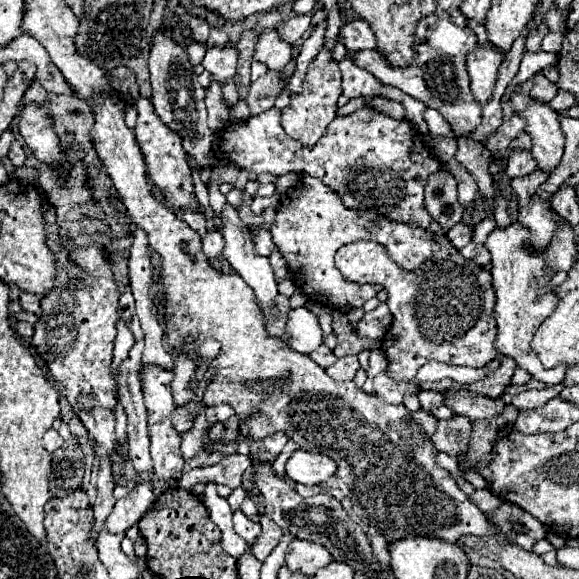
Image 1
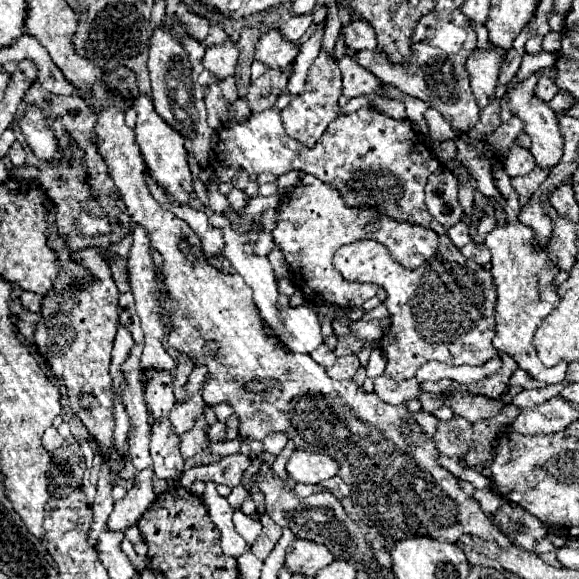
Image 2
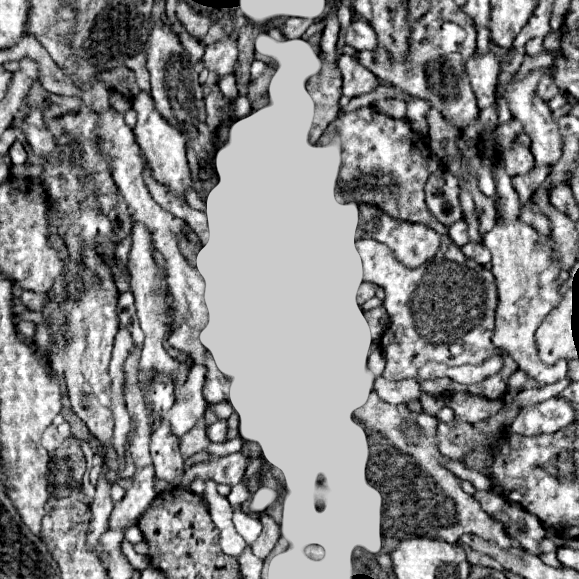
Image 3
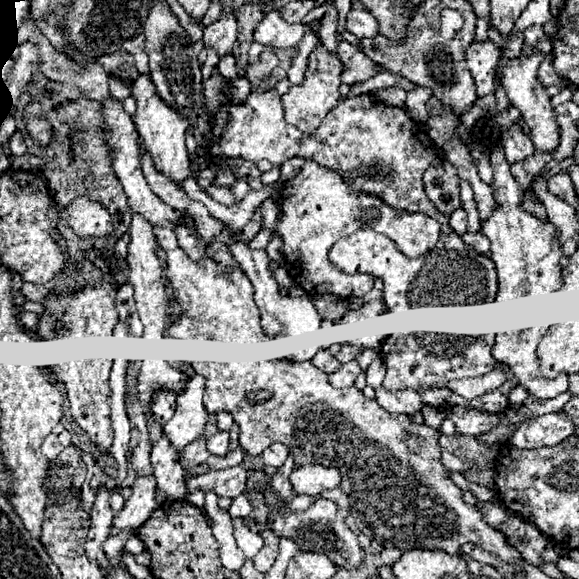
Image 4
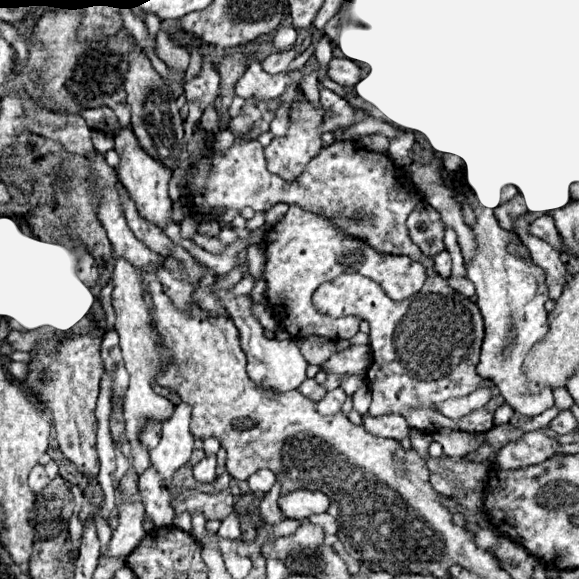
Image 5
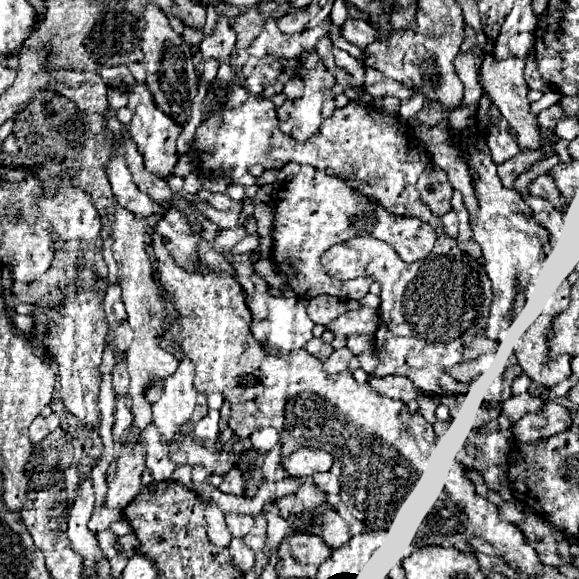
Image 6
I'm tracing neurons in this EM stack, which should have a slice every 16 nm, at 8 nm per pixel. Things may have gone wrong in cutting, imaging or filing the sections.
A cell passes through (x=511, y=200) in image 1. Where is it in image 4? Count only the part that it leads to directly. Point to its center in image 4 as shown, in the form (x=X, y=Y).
(x=526, y=250)

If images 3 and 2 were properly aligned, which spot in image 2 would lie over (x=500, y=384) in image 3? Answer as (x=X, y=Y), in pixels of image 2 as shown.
(x=500, y=384)

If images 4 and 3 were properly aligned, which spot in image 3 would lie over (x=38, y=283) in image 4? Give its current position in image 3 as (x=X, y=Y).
(x=38, y=290)

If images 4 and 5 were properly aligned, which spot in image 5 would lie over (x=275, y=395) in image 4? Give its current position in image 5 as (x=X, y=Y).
(x=261, y=423)

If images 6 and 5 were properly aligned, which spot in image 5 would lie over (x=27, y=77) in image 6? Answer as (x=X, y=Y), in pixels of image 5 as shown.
(x=10, y=119)

